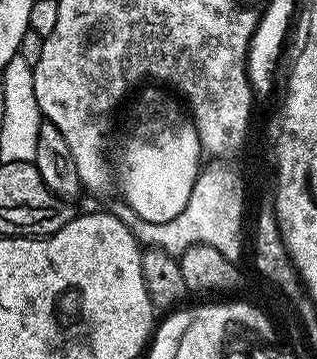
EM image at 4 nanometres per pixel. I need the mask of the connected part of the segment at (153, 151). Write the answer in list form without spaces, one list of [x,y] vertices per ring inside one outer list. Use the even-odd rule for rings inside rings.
[[[190,118],[176,123],[171,119],[143,119],[119,147],[117,183],[123,186],[122,198],[145,221],[172,221],[189,204],[204,159],[199,134]]]

